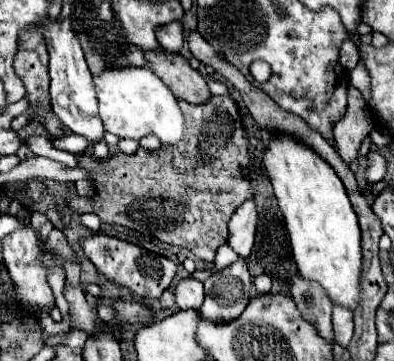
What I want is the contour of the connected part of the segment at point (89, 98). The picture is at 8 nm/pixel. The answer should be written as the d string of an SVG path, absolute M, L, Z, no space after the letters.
M45 21L45 25L41 25L39 29L45 35L47 41L47 49L51 55L51 63L49 63L49 75L51 75L51 109L53 113L59 117L59 121L69 127L73 133L83 135L91 145L99 143L105 135L105 127L103 121L99 117L99 105L97 105L97 91L95 91L95 83L93 83L93 75L87 67L83 49L69 25L69 21L63 23L53 23L53 21Z

